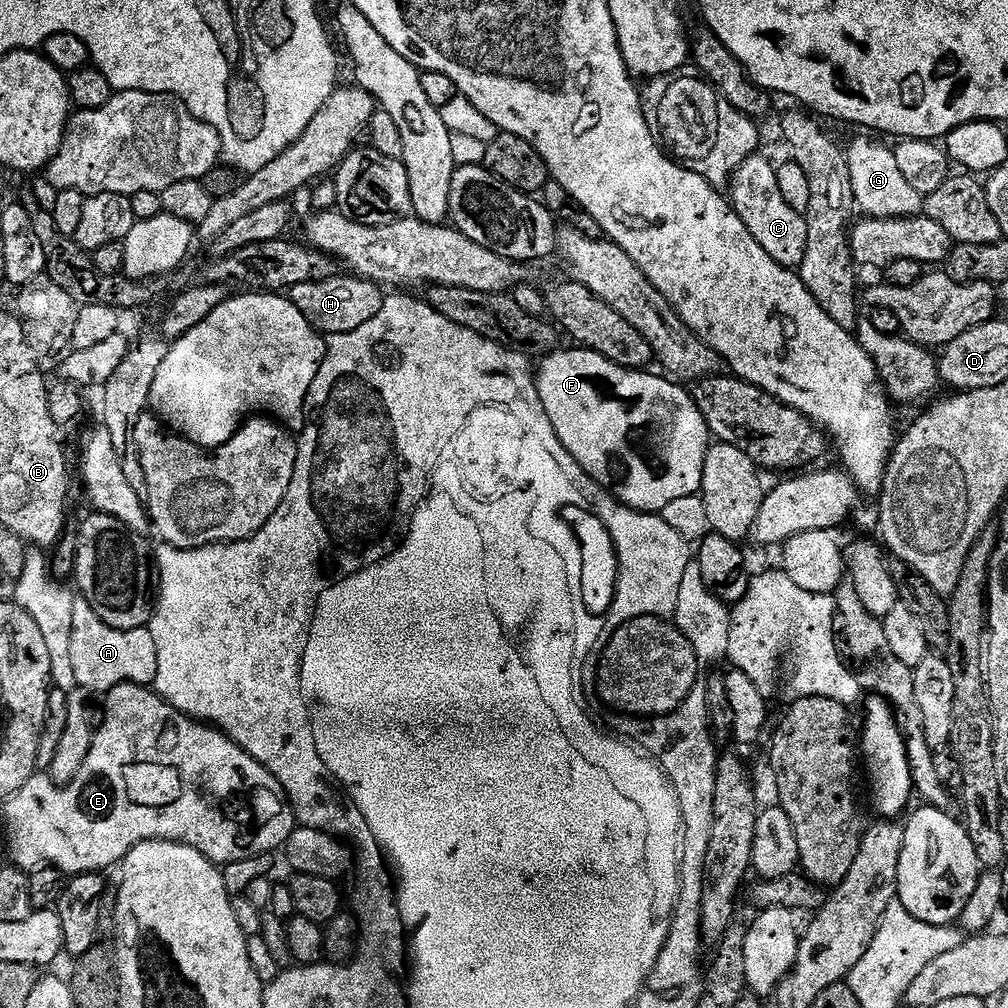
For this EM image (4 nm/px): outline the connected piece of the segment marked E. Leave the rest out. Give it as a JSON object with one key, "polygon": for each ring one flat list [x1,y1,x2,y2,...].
{"polygon":[[119,684,114,686,111,690,106,693,106,700,108,700,108,713,104,716,104,725,97,727,95,729,94,735,92,737,92,745,90,746,90,754,86,754,86,762,82,762,82,770,78,770,78,774,73,778,70,783,63,785,55,784,52,777,47,774,37,774,31,776,26,782,26,786,22,786,22,790,18,790,18,794,13,796,11,800,7,801,3,805,4,808,4,828,8,831,8,852,12,855,11,863,17,868,23,868,25,872,31,874,36,871,37,868,54,867,59,870,59,872,67,874,69,877,80,876,83,872,99,872,103,873,104,868,112,868,121,863,124,857,130,854,130,850,134,846,138,846,144,840,174,840,177,842,183,842,191,846,194,850,198,850,202,853,207,860,211,860,213,864,217,866,223,866,229,864,230,862,238,862,239,860,245,860,246,858,254,858,255,856,267,856,269,854,275,853,275,848,278,850,283,849,287,840,290,838,291,834,298,827,296,822,296,813,292,811,292,804,288,800,287,794,284,792,283,786,272,777,269,772,267,772,261,764,259,764,254,757,250,754,246,754,246,750,242,750,230,737,225,734,225,732,220,731,219,728,205,724,201,721,194,720,190,716,184,716,177,710,174,706,170,706,160,697,159,694,155,692,151,687,142,684]]}

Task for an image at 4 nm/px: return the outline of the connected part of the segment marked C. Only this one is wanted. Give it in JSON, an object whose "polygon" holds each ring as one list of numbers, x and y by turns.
{"polygon":[[763,154,746,158,742,166,736,171,730,185,730,203,732,209,742,218,746,230,754,234,754,242,774,258,774,262,783,268,799,269,802,258,806,258,808,245,808,221,806,216,798,213,782,198,778,188,777,165,771,164]]}

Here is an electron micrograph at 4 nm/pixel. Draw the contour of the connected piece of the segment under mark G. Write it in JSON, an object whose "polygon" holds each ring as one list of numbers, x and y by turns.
{"polygon":[[860,134,860,137,857,138,856,141,853,142,852,145,847,145,846,151,848,153,848,165,850,166,850,182,852,183,852,189,854,190,854,198,856,199,856,208,859,209,865,217,869,216,881,216,882,218,890,218,891,216,918,216,924,212,924,202,925,197,920,196,918,194,918,190,914,190,914,186,910,186,910,182,906,182,906,178,902,175,902,170,898,167,898,158,896,157,895,151,891,147,883,148,882,145,879,144,871,135,868,134]]}

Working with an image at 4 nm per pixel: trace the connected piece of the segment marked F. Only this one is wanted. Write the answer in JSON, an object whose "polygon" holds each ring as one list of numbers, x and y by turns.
{"polygon":[[561,347,559,350,549,352,539,361,538,371,536,372,536,385,538,386,538,394,542,398,542,406,546,406,550,426,554,426,554,434,558,434,558,442,562,442,562,446,570,454,570,457,578,462,578,466,584,468,584,472,592,481,608,489,621,504,625,504,627,508,632,508,635,512,660,514,663,513,664,508,670,502,674,502,678,498,697,495,702,486,702,470,704,469,704,459,710,447,710,433,706,422,702,418,702,410,696,405,695,395,689,389,687,392,684,389,687,387,683,383,677,382,667,375,659,374,660,376,655,376,652,370,623,368,614,362,610,362,602,354,592,351,591,348,571,347,564,349]]}

